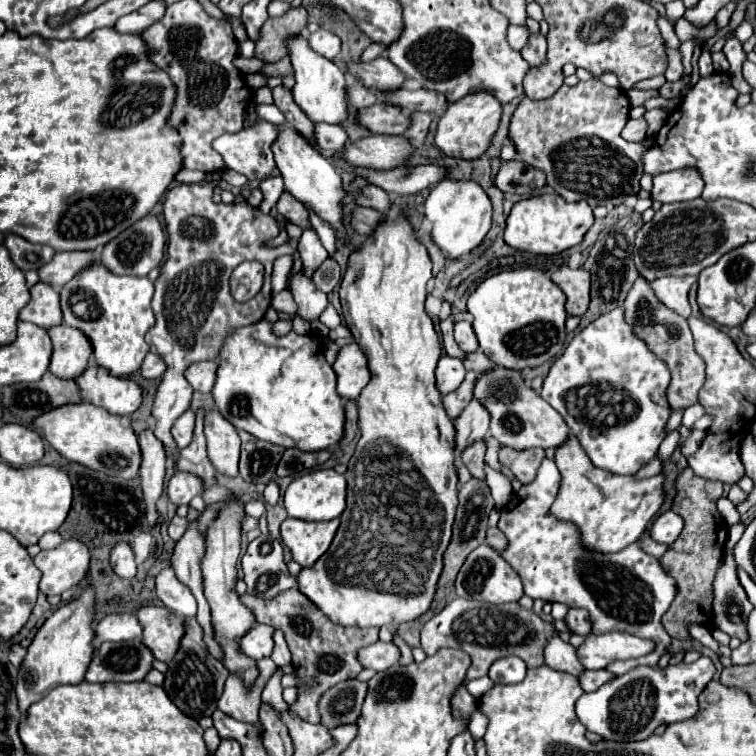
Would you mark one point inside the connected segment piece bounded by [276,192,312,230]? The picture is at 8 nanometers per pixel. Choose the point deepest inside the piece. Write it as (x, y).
(293, 212)

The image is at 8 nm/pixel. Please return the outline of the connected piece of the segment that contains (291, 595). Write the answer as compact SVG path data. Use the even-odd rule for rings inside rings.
M298 588L280 592L270 600L242 594L242 602L254 610L258 622L270 624L284 632L286 644L292 652L294 670L300 672L302 678L318 678L318 686L314 689L297 688L297 699L288 709L310 724L320 724L320 712L316 712L320 696L334 684L348 680L350 676L356 678L364 670L364 666L358 662L358 650L378 640L378 628L344 628L332 624L332 620L326 618L310 600L306 600Z

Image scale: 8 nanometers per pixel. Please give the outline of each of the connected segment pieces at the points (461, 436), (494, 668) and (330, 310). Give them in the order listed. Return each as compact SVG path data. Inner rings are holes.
M472 398L468 408L454 420L456 454L460 454L466 448L466 444L482 440L488 434L488 426L490 426L490 414L486 412L484 404L480 404L480 400Z
M508 656L508 658L496 660L490 666L490 674L488 676L496 684L518 684L526 676L526 664L522 660L518 660L516 656Z
M329 304L320 315L319 320L327 326L329 329L333 329L342 323L342 316L335 310L335 308Z

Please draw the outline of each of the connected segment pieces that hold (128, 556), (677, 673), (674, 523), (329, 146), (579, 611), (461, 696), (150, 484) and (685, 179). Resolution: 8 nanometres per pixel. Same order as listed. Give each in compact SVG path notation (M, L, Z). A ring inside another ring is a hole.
M118 542L112 552L110 552L110 566L120 578L132 580L136 576L136 562L134 562L134 552L128 542Z
M702 656L692 664L676 664L668 668L634 668L624 676L604 684L598 692L582 694L576 702L578 720L586 730L600 734L604 740L644 740L660 724L686 720L698 710L698 694L714 676L714 664Z
M668 510L664 514L660 514L654 524L650 526L650 534L656 542L662 542L662 544L672 544L680 534L682 534L682 528L684 528L684 520L682 516L678 516L676 512Z
M316 124L316 136L318 136L318 146L322 146L322 150L344 152L344 148L350 142L344 128L332 124Z
M572 608L568 612L568 616L566 616L566 622L568 622L568 626L570 626L570 630L574 634L586 636L592 630L592 620L590 620L590 616L588 616L588 612L584 608Z
M462 686L458 690L458 694L454 694L452 702L454 702L454 716L458 716L458 718L470 718L472 710L476 706L476 700L468 694L466 686Z
M148 428L138 434L140 450L142 450L142 466L140 466L140 480L144 490L144 502L146 502L146 518L152 526L158 518L156 504L164 490L164 470L166 470L166 454L162 448L162 442L154 436L154 432Z
M680 168L654 176L652 198L666 202L684 202L694 200L702 194L704 182L696 168Z

